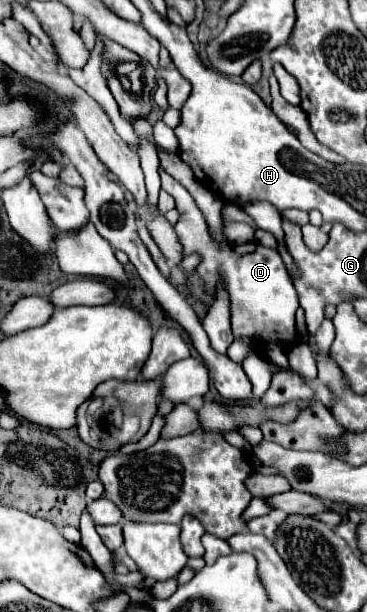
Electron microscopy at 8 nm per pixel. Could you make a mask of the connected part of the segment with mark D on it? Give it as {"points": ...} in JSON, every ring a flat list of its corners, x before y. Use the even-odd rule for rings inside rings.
{"points":[[159,168,159,176,161,176,161,188,175,198,177,210,181,212,181,218,175,224,175,232,185,252,187,254,197,252,203,256,203,262,197,266,197,272,201,276,207,276,207,280,211,280,211,288,217,286,219,278,225,278,227,282,227,290,231,296,231,324,233,324,235,336,251,338,255,342,257,352,267,350,267,344,261,342,265,340,265,336,275,336,275,340,281,346,287,346,287,348,293,346,293,340,297,338,295,310,299,308,299,298,279,252,273,248,265,248,257,242,249,242,241,246,233,246,227,242,223,244,213,242,209,236,207,222,201,210,197,208,195,200,191,198,191,194,175,178,171,178,163,168]]}

